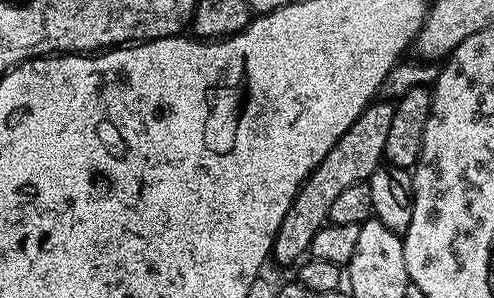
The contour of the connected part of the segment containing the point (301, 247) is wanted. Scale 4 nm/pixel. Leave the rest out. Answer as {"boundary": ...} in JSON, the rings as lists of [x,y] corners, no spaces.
{"boundary":[[[381,102],[370,103],[363,113],[359,113],[359,117],[355,117],[351,129],[347,129],[347,133],[343,133],[343,137],[331,145],[331,153],[327,153],[327,157],[323,157],[323,161],[319,161],[317,168],[305,179],[291,209],[287,209],[287,217],[283,217],[283,225],[279,225],[279,233],[275,233],[272,262],[274,259],[277,263],[296,264],[304,260],[309,255],[311,241],[315,241],[315,233],[329,223],[331,205],[339,198],[339,193],[344,193],[350,185],[368,181],[371,173],[382,166],[395,109],[392,102]]]}

